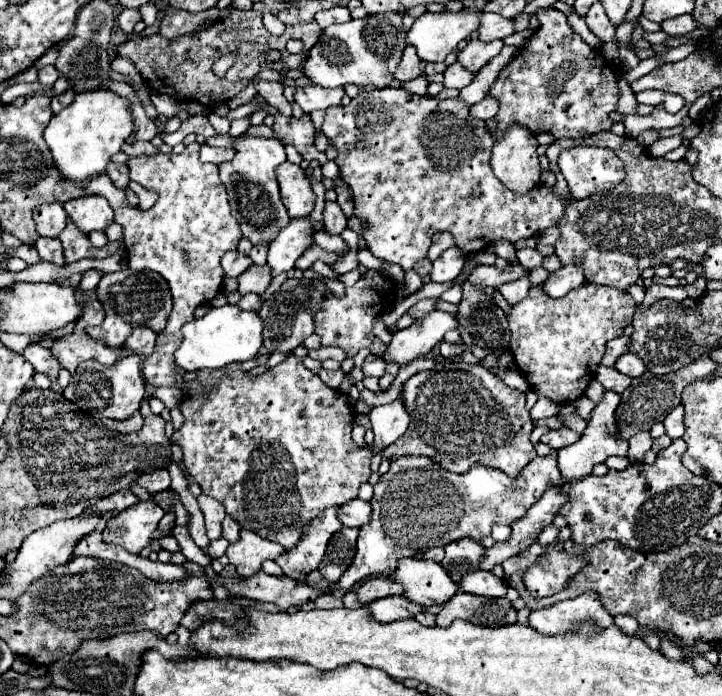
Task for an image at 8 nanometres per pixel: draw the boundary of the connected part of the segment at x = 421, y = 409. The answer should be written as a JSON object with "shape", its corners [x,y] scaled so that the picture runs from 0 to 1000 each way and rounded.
{"shape":[[[607,522],[596,533],[582,533],[557,553],[557,576],[568,596],[565,619],[529,651],[529,659],[546,662],[560,654],[590,654],[626,680],[643,680],[654,668],[673,668],[715,685],[740,657],[742,645],[734,634],[740,605],[729,588],[729,568],[715,562],[676,530],[648,522]]]}

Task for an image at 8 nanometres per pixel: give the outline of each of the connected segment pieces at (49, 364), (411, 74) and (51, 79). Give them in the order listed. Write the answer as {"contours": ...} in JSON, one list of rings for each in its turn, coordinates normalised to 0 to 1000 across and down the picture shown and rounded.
{"contours":[[[[42,496],[42,499],[36,499],[36,504],[33,504],[30,510],[33,510],[39,519],[44,519],[47,530],[50,530],[53,536],[64,536],[72,547],[78,547],[80,533],[83,533],[83,522],[80,522],[80,516],[72,510],[69,501],[64,501],[64,499],[58,499],[58,496]]],[[[562,68],[560,70],[560,79],[557,79],[557,88],[551,91],[551,96],[546,102],[546,114],[548,116],[571,116],[571,114],[576,114],[584,105],[587,105],[584,88],[571,73],[571,68]]],[[[75,93],[58,96],[58,99],[53,102],[53,116],[55,116],[58,122],[75,122],[78,114],[80,114],[80,102],[78,102]]]]}

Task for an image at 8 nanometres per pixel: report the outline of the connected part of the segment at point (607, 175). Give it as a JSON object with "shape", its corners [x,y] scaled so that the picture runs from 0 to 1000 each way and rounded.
{"shape":[[[798,210],[778,217],[774,223],[773,237],[781,257],[787,260],[787,283],[789,286],[809,286],[834,274],[853,269],[864,254],[864,234],[859,226],[850,223],[848,214],[831,214],[825,210]]]}

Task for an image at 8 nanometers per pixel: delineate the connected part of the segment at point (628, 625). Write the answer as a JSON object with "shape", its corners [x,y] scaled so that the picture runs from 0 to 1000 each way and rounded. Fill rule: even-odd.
{"shape":[[[853,884],[853,886],[850,886],[850,895],[853,895],[864,909],[870,909],[870,912],[884,909],[884,904],[886,904],[884,892],[881,892],[875,884]]]}

